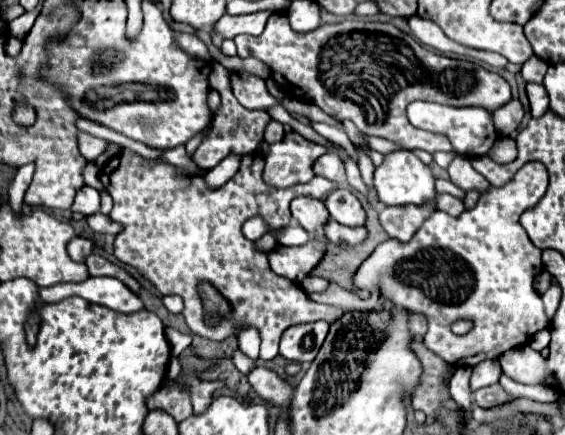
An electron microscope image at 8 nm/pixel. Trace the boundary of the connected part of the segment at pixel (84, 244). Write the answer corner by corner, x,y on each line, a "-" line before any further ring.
76,237
68,243
68,255
72,261
76,263
82,263
88,255
92,253
92,241
90,239
84,239
84,237

